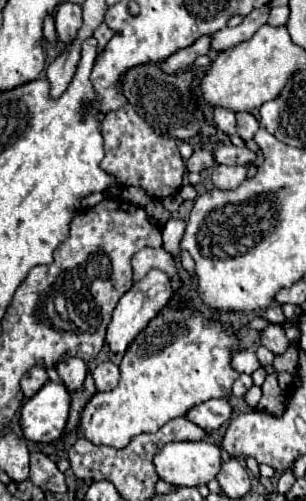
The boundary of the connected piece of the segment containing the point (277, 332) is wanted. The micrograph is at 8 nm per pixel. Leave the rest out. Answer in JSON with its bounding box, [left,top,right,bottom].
[260,326,290,354]

